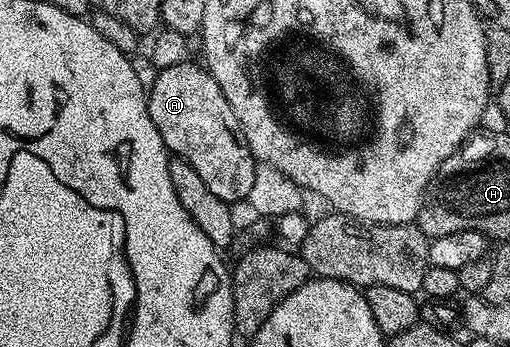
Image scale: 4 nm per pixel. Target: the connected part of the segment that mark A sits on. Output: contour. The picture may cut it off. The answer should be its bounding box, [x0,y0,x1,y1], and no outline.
[147,63,258,202]

